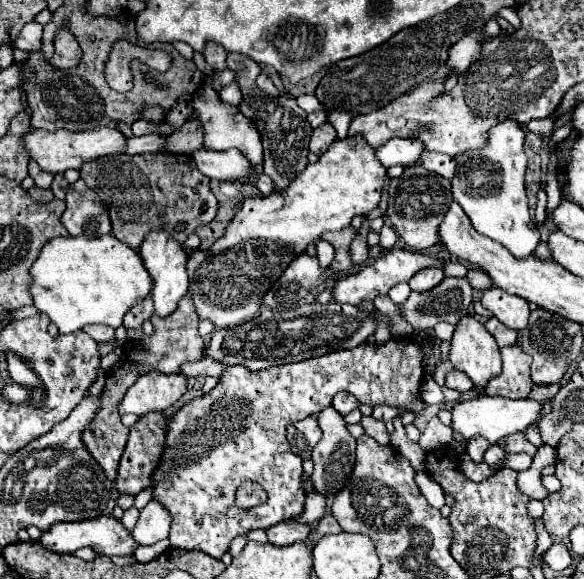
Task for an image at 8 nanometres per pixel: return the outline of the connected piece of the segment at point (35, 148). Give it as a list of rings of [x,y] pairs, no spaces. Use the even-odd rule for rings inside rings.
[[[98,127],[98,129],[92,129],[92,131],[30,129],[22,135],[22,143],[24,143],[24,149],[26,149],[28,157],[32,161],[36,161],[42,171],[48,171],[48,173],[56,175],[56,173],[64,173],[66,169],[80,169],[84,161],[92,161],[92,159],[98,159],[98,157],[104,157],[104,155],[122,153],[126,137],[118,129],[110,129],[110,127]]]

